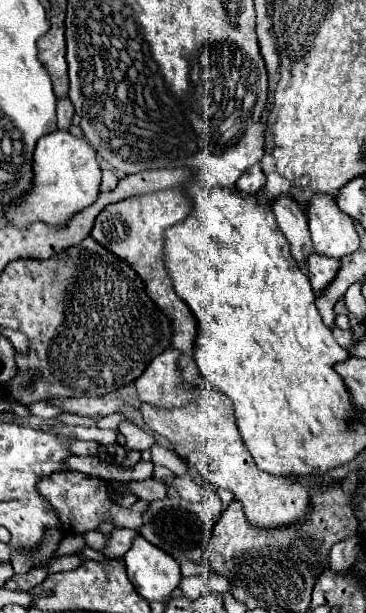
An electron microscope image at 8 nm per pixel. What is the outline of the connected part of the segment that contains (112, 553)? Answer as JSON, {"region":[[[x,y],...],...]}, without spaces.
{"region":[[[114,529],[110,535],[108,535],[108,541],[106,541],[106,547],[102,549],[102,553],[110,559],[120,559],[124,557],[124,553],[130,549],[132,545],[132,539],[134,539],[136,531],[132,529]]]}

